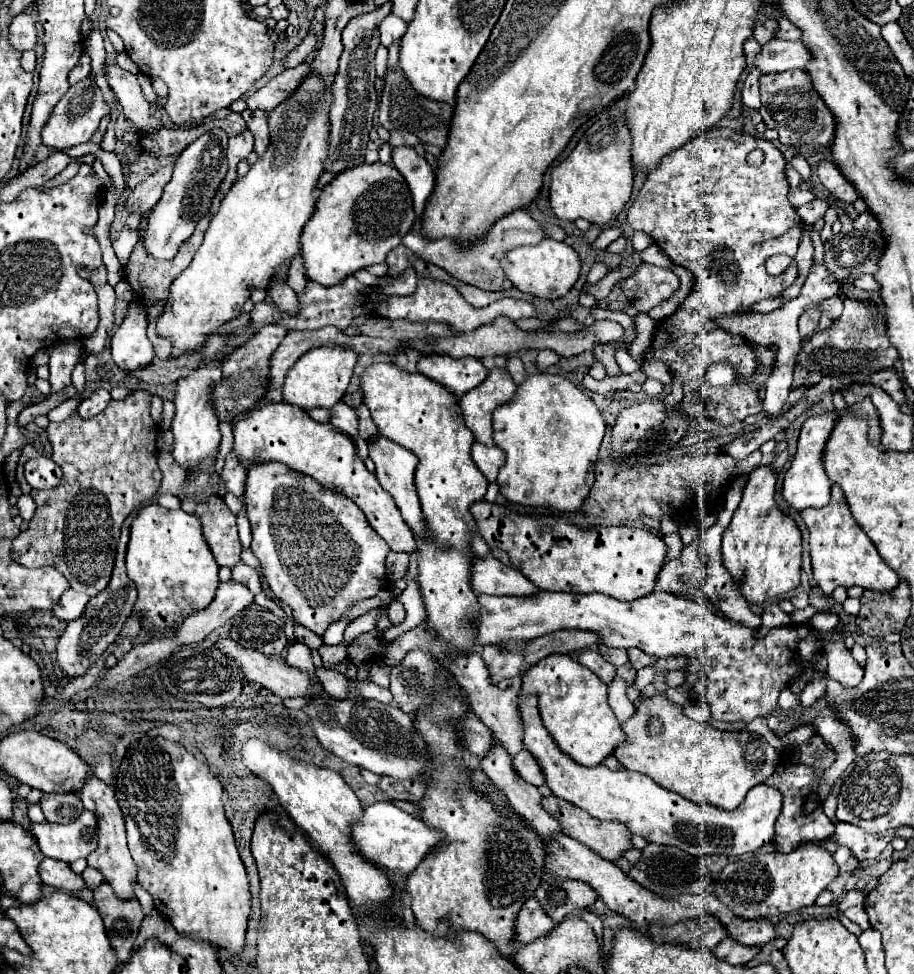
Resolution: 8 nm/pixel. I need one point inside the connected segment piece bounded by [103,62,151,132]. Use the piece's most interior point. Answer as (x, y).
(136, 109)

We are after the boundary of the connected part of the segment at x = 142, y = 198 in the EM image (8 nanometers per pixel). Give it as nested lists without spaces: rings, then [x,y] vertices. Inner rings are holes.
[[[165,166],[165,168],[157,170],[155,174],[151,174],[145,182],[137,184],[133,188],[133,192],[125,198],[125,210],[129,214],[149,212],[159,202],[159,196],[163,194],[167,180],[171,178],[171,172],[173,172],[173,166]]]

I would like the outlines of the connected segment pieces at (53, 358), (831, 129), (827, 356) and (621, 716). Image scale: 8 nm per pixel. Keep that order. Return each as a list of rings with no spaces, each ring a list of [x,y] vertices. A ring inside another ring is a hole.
[[[59,344],[49,348],[49,384],[51,394],[63,392],[71,386],[71,370],[79,362],[83,352],[81,344]]]
[[[785,70],[759,78],[761,106],[759,114],[767,128],[779,132],[779,142],[789,148],[799,146],[829,146],[835,136],[835,118],[811,88],[811,80],[803,70]]]
[[[845,300],[843,314],[837,322],[835,322],[833,326],[829,326],[827,330],[823,330],[823,332],[815,332],[813,338],[809,338],[809,340],[805,342],[805,346],[799,350],[797,360],[799,360],[807,370],[811,370],[811,372],[821,372],[823,376],[845,376],[845,372],[851,372],[851,374],[871,374],[871,372],[875,372],[875,370],[893,366],[893,362],[897,360],[897,352],[895,352],[895,348],[891,346],[891,342],[887,340],[885,322],[883,322],[883,320],[873,320],[873,318],[871,318],[871,310],[881,312],[881,308],[879,308],[875,302],[871,302],[871,300]]]
[[[619,676],[615,682],[609,684],[609,704],[619,722],[625,722],[625,720],[629,720],[629,716],[635,714],[635,706],[633,706],[633,702],[629,702],[625,690],[627,690],[627,684]]]

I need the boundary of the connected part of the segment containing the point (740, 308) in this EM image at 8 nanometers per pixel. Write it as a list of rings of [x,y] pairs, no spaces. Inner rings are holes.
[[[711,128],[683,148],[669,152],[655,170],[647,176],[643,188],[639,190],[633,206],[629,208],[627,222],[633,230],[643,230],[649,234],[655,244],[671,258],[671,262],[685,266],[695,276],[695,286],[685,298],[685,302],[675,310],[675,314],[657,322],[655,336],[651,346],[643,352],[643,362],[661,360],[667,364],[673,378],[683,384],[683,400],[681,408],[685,414],[695,416],[697,420],[713,420],[721,426],[731,426],[741,422],[749,414],[759,414],[761,404],[757,400],[757,392],[751,390],[751,376],[757,368],[755,352],[749,347],[745,338],[729,334],[715,326],[715,318],[719,314],[739,314],[751,312],[753,304],[765,298],[779,296],[785,288],[789,288],[797,278],[797,266],[791,264],[783,274],[769,276],[765,270],[765,260],[775,254],[787,254],[793,258],[797,254],[797,244],[801,238],[803,222],[797,210],[787,200],[789,184],[785,178],[785,158],[779,148],[771,142],[753,138],[741,132],[733,132],[729,128]],[[753,150],[761,150],[765,160],[759,168],[747,164],[747,154]],[[727,362],[733,364],[737,374],[743,378],[741,382],[733,382],[727,386],[711,386],[705,380],[705,370],[709,364]]]

